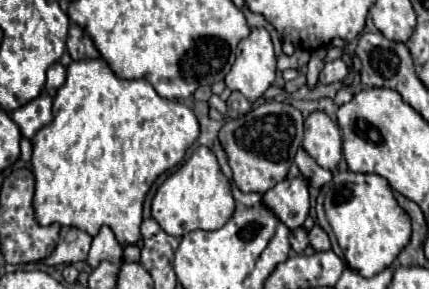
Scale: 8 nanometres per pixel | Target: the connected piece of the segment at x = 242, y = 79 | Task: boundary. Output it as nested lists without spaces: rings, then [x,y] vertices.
[[[265,27],[251,29],[249,37],[239,41],[237,59],[225,77],[231,91],[241,91],[255,103],[275,81],[275,51]]]

